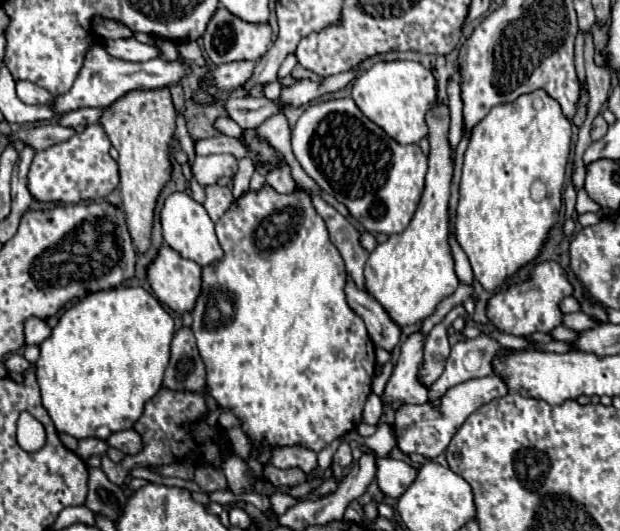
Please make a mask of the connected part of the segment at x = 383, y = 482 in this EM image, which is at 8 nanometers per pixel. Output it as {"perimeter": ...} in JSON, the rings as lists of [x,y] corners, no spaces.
{"perimeter":[[[361,446],[361,450],[375,456],[375,464],[377,464],[377,484],[379,484],[379,490],[385,496],[389,496],[389,498],[399,498],[405,492],[405,488],[409,488],[409,484],[413,482],[413,476],[417,476],[417,470],[411,468],[409,464],[401,462],[401,460],[381,458],[381,456],[377,456],[367,446]]]}

